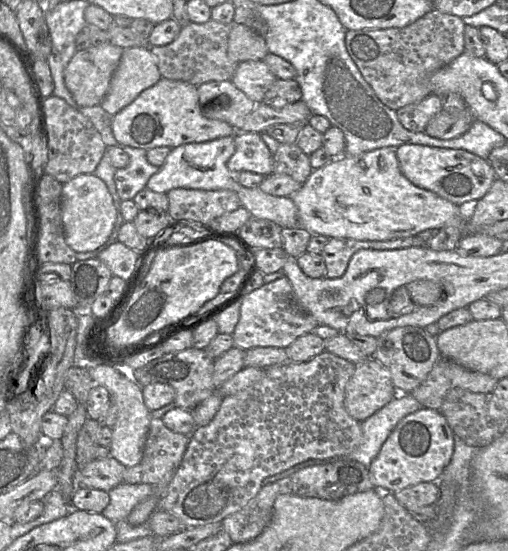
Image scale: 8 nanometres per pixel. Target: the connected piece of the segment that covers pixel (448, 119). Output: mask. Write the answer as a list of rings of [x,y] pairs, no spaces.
[[[467,107],[456,115],[442,110],[429,121],[424,132],[433,138],[449,140],[467,132],[474,120]]]

